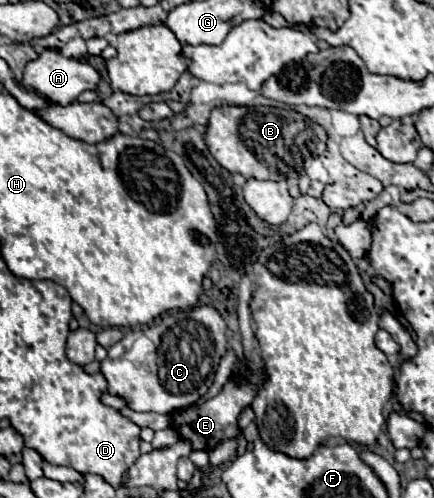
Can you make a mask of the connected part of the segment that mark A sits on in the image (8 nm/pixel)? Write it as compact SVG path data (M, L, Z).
M48 50L48 52L42 52L36 60L32 60L32 62L26 64L22 86L26 90L38 92L40 96L44 96L46 100L50 100L54 104L66 106L66 104L76 102L76 98L84 90L96 90L98 80L100 80L100 76L98 76L98 72L90 64L78 62L74 58L66 58L58 50Z

